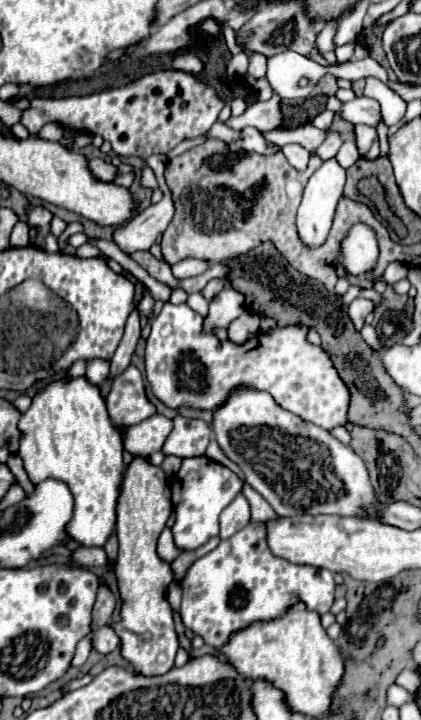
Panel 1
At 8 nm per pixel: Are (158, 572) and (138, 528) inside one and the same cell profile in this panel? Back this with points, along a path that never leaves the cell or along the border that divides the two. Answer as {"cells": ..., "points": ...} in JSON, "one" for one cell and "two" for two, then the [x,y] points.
{"cells":"one","points":[[146,552]]}

